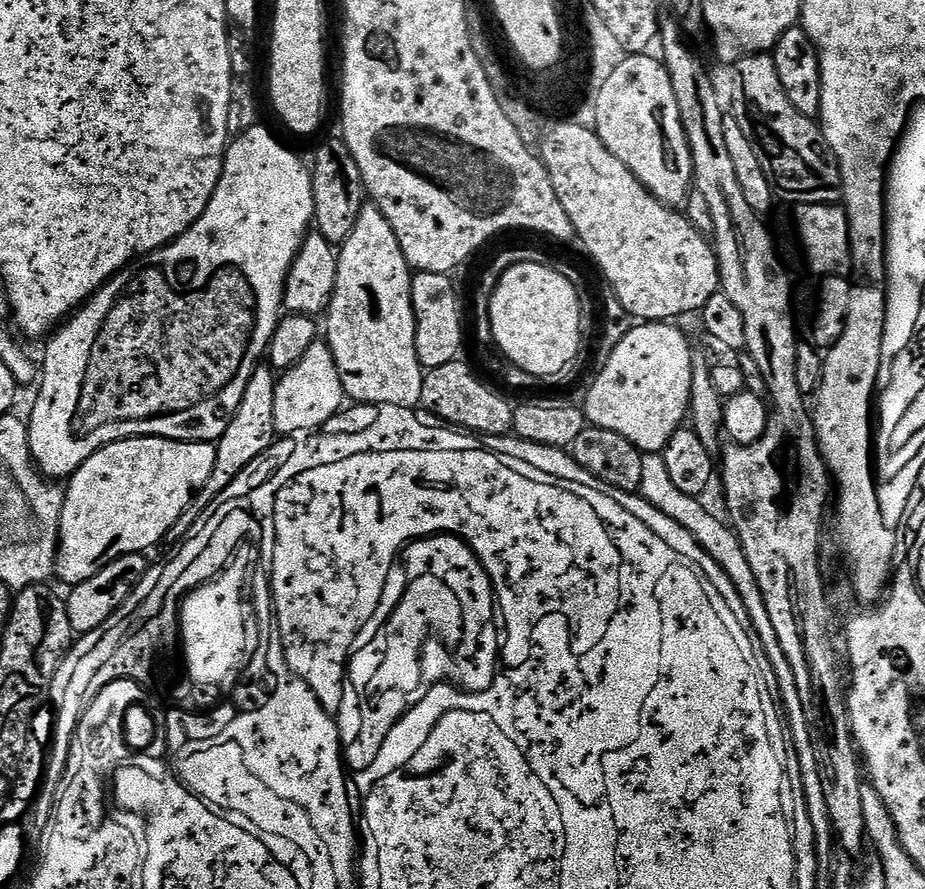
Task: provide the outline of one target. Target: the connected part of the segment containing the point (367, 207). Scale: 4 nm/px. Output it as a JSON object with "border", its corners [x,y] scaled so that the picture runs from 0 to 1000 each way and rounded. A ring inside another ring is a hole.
{"border":[[[395,228],[391,241],[387,241],[387,250],[383,250],[383,259],[366,276],[363,294],[363,321],[352,352],[352,386],[365,412],[373,447],[387,454],[449,460],[456,448],[456,430],[461,416],[454,411],[450,393],[450,354],[445,343],[448,303],[435,283],[435,277],[430,274],[430,263],[426,263],[426,254],[422,254],[417,241],[413,241],[405,228]]]}

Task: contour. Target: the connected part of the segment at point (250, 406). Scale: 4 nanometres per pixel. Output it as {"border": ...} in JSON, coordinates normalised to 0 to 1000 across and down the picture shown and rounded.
{"border":[[[283,407],[272,417],[270,430],[266,434],[266,443],[262,443],[262,452],[244,484],[232,496],[234,519],[231,533],[213,553],[211,566],[228,568],[234,565],[240,553],[253,542],[262,529],[268,524],[289,504],[299,497],[301,487],[296,477],[296,443],[298,442],[299,420],[289,408]]]}

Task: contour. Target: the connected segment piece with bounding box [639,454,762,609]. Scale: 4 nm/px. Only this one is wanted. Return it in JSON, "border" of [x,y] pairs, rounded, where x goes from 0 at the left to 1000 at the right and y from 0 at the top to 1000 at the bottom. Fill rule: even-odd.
{"border":[[[697,512],[694,520],[694,547],[691,557],[711,574],[716,574],[716,578],[720,578],[720,583],[729,583],[729,587],[733,587],[733,592],[741,594],[763,619],[763,623],[768,623],[768,628],[772,628],[772,632],[776,632],[776,637],[789,650],[798,675],[798,669],[800,669],[801,676],[799,675],[799,678],[801,681],[804,678],[809,684],[818,685],[823,683],[824,676],[817,660],[817,651],[806,632],[806,623],[802,619],[800,606],[795,598],[789,596],[786,588],[778,589],[776,582],[769,580],[761,573],[760,566],[762,564],[760,561],[746,556],[737,556],[737,551],[733,551],[729,547],[729,542],[724,542],[724,533],[720,530],[720,520],[717,512]]]}

